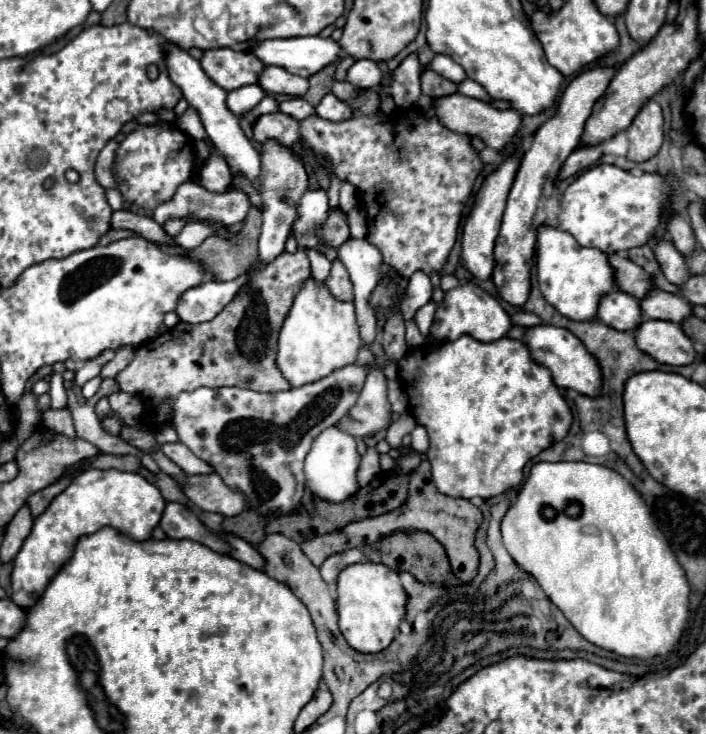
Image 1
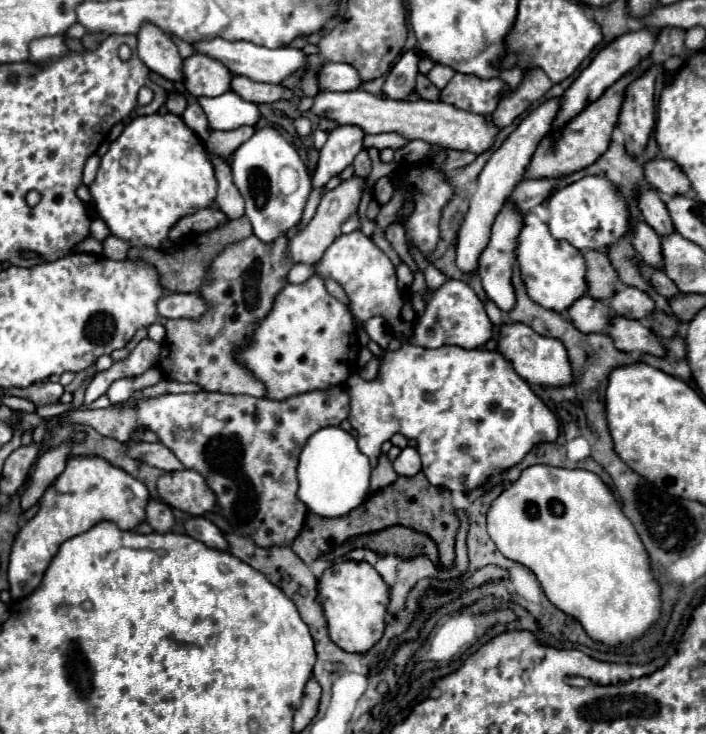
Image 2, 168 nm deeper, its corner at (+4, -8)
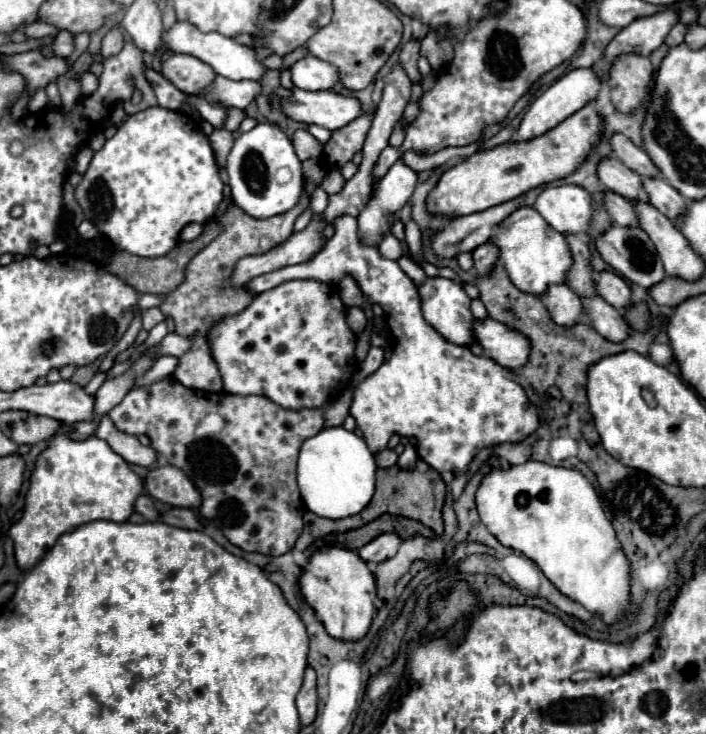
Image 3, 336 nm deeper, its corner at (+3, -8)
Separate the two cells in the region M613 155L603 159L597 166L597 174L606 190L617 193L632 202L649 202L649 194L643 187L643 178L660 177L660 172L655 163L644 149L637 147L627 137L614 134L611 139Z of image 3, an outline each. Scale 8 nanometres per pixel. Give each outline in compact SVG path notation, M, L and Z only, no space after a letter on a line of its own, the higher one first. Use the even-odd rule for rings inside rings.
M614 134L611 139L611 147L613 156L622 161L629 169L638 173L641 178L660 177L659 169L649 154L624 135Z
M612 155L600 161L597 174L606 190L632 202L649 202L649 194L643 187L643 178L625 166L617 157Z

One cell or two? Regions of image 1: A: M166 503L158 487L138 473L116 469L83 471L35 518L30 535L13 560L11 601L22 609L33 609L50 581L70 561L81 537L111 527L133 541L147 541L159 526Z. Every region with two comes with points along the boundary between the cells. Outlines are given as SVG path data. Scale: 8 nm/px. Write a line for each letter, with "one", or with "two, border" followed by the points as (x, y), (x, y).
A: one

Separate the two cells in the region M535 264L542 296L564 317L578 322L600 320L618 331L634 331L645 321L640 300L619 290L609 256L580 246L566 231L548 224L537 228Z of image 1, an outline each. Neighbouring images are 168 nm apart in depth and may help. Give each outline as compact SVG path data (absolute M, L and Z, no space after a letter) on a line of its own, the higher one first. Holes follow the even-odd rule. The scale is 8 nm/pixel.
M541 224L537 228L535 260L542 296L568 319L597 321L602 297L619 290L609 256L600 249L580 246L572 235L558 227Z
M617 290L600 300L598 320L618 331L634 331L645 321L645 317L640 300Z

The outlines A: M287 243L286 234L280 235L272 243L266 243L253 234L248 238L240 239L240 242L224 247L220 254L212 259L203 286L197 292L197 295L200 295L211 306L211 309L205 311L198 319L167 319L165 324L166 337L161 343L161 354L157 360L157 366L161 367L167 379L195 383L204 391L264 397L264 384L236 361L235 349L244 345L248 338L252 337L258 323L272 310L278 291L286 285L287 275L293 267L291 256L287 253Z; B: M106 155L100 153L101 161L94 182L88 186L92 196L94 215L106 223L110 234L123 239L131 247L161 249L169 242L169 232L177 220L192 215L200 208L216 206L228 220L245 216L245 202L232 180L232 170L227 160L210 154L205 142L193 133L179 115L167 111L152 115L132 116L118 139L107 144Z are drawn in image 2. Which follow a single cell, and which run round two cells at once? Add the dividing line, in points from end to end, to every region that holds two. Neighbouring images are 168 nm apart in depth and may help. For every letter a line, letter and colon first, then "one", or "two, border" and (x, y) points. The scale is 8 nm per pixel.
A: one
B: two, border (209, 153), (217, 182), (215, 204)

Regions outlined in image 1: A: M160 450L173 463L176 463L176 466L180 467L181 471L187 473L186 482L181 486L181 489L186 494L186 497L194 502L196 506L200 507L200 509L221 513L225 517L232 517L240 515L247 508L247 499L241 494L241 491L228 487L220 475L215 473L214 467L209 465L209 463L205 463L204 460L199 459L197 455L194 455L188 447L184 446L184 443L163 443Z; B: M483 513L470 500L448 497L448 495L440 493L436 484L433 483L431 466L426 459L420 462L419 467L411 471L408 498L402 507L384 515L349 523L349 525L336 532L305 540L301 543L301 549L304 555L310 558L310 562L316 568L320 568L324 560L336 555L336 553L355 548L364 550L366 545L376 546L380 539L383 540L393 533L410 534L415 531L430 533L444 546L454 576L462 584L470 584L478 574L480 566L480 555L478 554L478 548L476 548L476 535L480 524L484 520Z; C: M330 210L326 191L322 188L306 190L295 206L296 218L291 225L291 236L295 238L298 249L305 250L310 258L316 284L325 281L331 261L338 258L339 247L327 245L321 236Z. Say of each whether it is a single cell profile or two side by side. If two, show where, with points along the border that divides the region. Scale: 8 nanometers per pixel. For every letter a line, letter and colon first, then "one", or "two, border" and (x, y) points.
A: two, border (214, 473), (200, 474), (187, 475)
B: one
C: two, border (305, 250), (313, 249), (330, 262)

